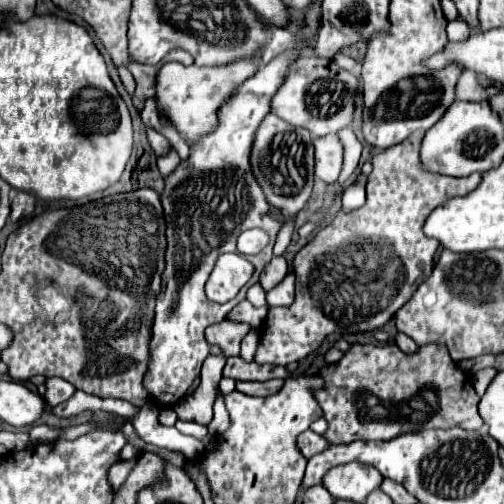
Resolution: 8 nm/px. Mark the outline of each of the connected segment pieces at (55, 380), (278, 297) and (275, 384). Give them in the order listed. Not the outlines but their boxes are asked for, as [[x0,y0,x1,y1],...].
[[45,376,75,406],[267,272,295,306],[237,380,283,396]]

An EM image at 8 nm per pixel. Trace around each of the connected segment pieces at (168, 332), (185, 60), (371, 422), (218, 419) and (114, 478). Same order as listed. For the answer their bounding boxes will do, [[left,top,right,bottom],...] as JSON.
[[145,50,301,404],[161,50,193,64],[315,342,483,444],[207,392,229,436],[109,458,135,490]]

